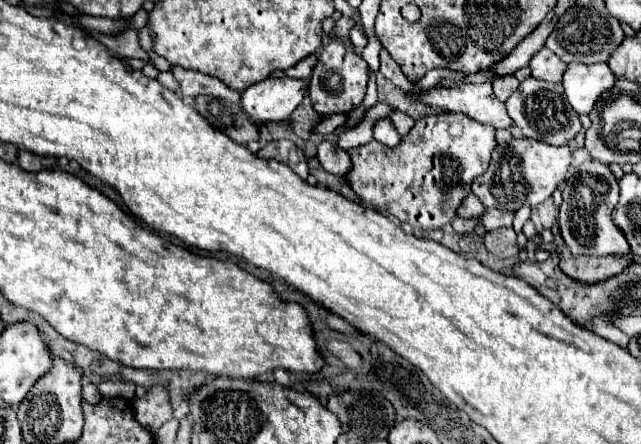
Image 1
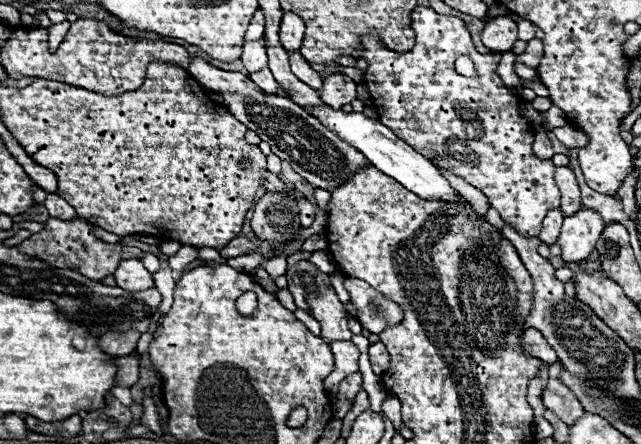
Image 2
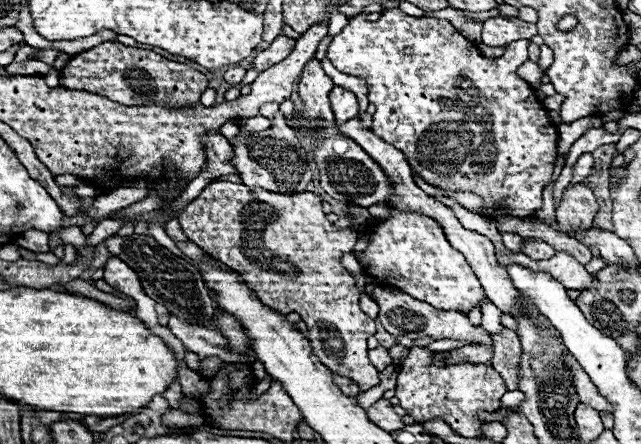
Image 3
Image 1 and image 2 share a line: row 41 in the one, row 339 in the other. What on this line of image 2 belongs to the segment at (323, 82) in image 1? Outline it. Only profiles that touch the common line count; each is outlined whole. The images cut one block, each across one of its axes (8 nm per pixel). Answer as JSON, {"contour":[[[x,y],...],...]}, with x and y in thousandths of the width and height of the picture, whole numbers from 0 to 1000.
{"contour":[[[471,586],[459,599],[459,613],[449,613],[452,617],[452,640],[449,640],[449,653],[456,658],[459,667],[459,680],[465,694],[477,698],[480,707],[487,707],[499,734],[502,734],[502,761],[509,761],[512,770],[518,766],[546,766],[549,761],[549,748],[543,743],[543,721],[540,721],[540,707],[537,707],[537,689],[530,685],[518,640],[515,640],[515,626],[512,617],[499,613],[487,590],[480,586]]]}

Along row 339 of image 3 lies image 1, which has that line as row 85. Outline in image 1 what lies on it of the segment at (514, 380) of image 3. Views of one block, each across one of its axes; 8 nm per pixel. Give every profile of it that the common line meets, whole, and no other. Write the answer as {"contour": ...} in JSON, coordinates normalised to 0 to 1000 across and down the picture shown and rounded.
{"contour":[[[793,167],[793,171],[783,171],[783,176],[777,176],[771,189],[768,189],[768,198],[771,198],[771,216],[780,225],[780,230],[786,230],[805,198],[808,198],[808,180],[799,171],[799,167]]]}

